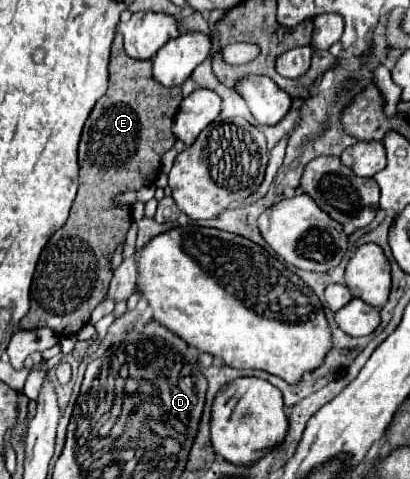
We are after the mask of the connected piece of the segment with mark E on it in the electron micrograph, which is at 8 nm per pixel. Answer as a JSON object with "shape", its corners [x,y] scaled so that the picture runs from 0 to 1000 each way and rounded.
{"shape":[[[283,67],[263,192],[220,234],[195,292],[190,405],[161,468],[127,489],[98,530],[73,605],[73,651],[49,668],[49,685],[122,681],[146,701],[176,701],[259,622],[273,585],[268,534],[307,497],[322,463],[317,434],[278,434],[273,413],[302,397],[366,388],[380,376],[395,322],[429,296],[429,284],[420,292],[420,255],[439,213],[439,184],[385,175],[371,159],[371,125],[317,121],[298,100],[293,67]]]}

